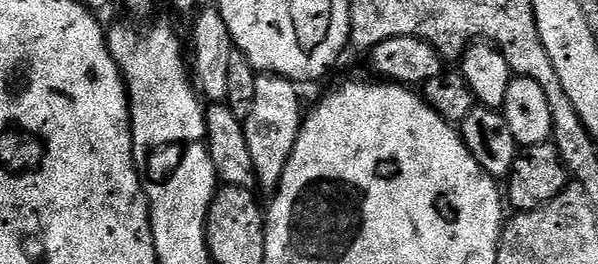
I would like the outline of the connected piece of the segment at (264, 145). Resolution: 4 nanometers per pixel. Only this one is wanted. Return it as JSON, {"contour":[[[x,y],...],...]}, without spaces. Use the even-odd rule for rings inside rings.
{"contour":[[[278,73],[262,75],[254,83],[252,103],[243,124],[246,145],[249,146],[250,157],[253,158],[257,188],[259,194],[262,197],[264,195],[266,199],[275,195],[277,188],[280,187],[281,175],[300,135],[300,124],[304,117],[302,111],[300,115],[297,90],[299,88],[293,80],[288,80]]]}

